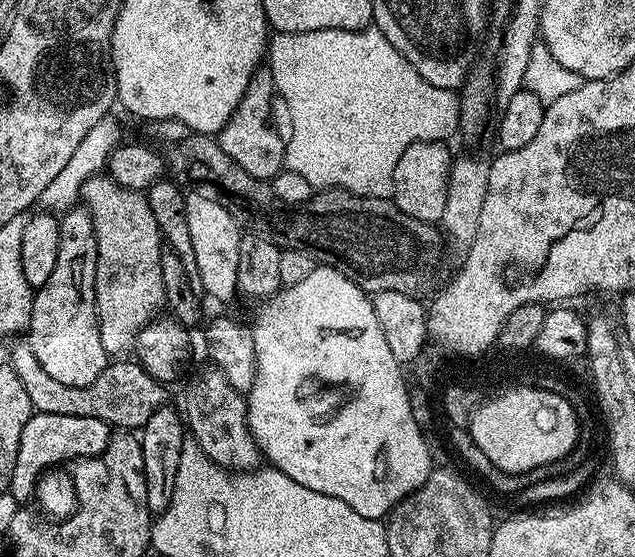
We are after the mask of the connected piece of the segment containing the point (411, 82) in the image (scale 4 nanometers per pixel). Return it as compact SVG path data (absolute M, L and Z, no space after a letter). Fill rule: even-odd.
M325 29L324 31L306 31L305 33L289 33L288 31L275 33L270 36L265 59L268 64L271 62L269 70L275 82L275 90L281 103L287 106L287 115L291 118L291 136L289 134L286 136L283 152L286 170L305 177L305 181L309 181L309 185L313 185L317 189L338 189L339 191L352 191L355 195L364 195L365 197L391 199L395 194L393 173L397 170L397 160L401 158L401 153L405 153L405 149L409 149L409 145L421 141L437 143L450 140L450 135L454 131L458 132L460 130L460 96L455 91L441 89L437 85L429 85L429 81L425 81L425 77L421 77L421 73L417 73L417 69L413 69L413 65L409 65L409 61L405 61L405 57L401 53L397 53L397 49L393 49L393 45L389 45L389 41L377 29L364 29L362 31ZM405 109L417 109L417 111L427 109L425 113L429 113L431 135L359 135L359 125L365 125L365 123L359 123L359 119L365 121L365 115L367 115L367 113L359 115L359 111L405 111Z

